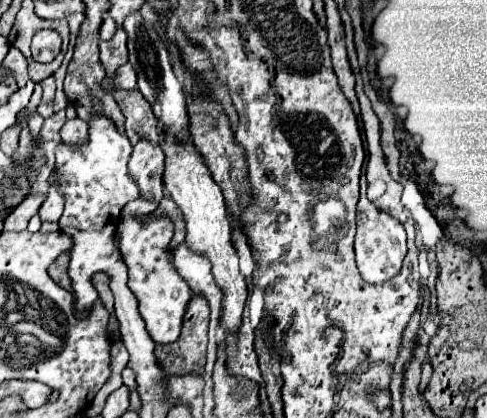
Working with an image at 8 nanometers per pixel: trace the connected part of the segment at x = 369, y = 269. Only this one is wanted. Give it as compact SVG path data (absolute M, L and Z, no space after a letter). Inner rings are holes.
M366 177L360 179L360 201L356 205L356 225L358 229L356 229L354 249L356 249L356 263L362 279L368 283L384 283L394 275L398 275L402 261L406 257L406 233L398 219L394 219L392 215L380 213L366 197Z

